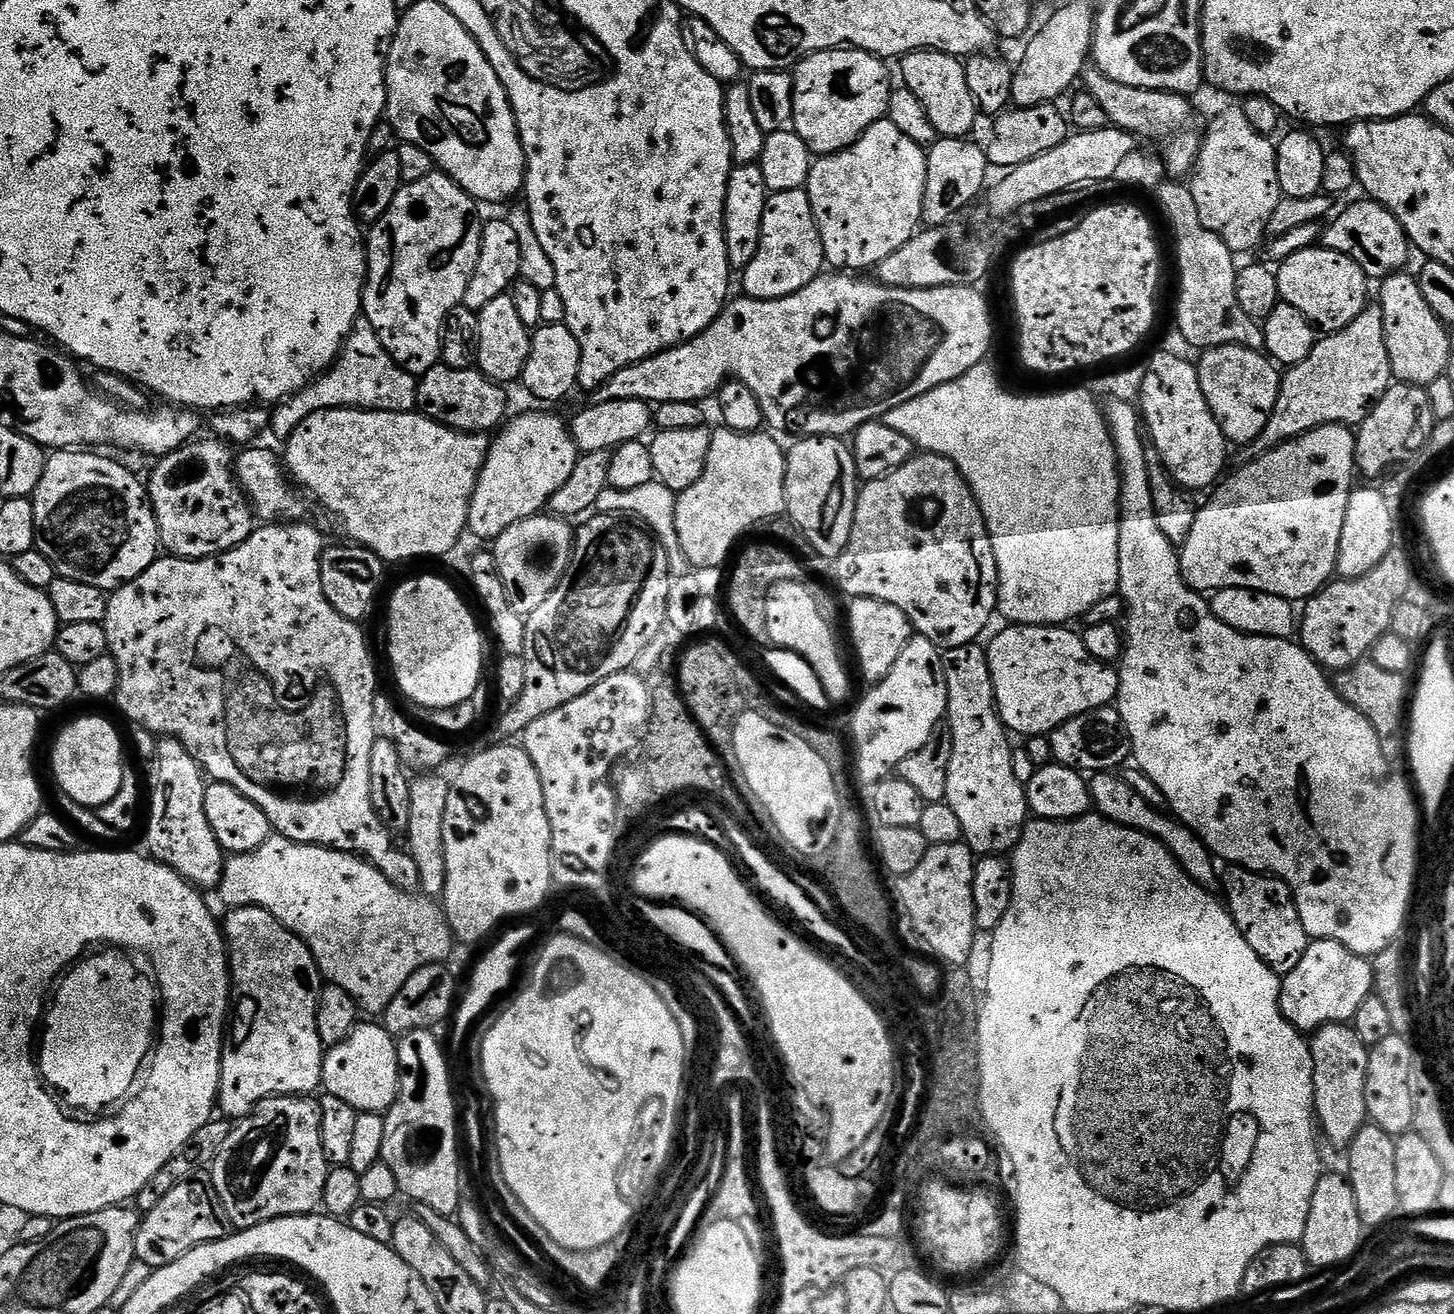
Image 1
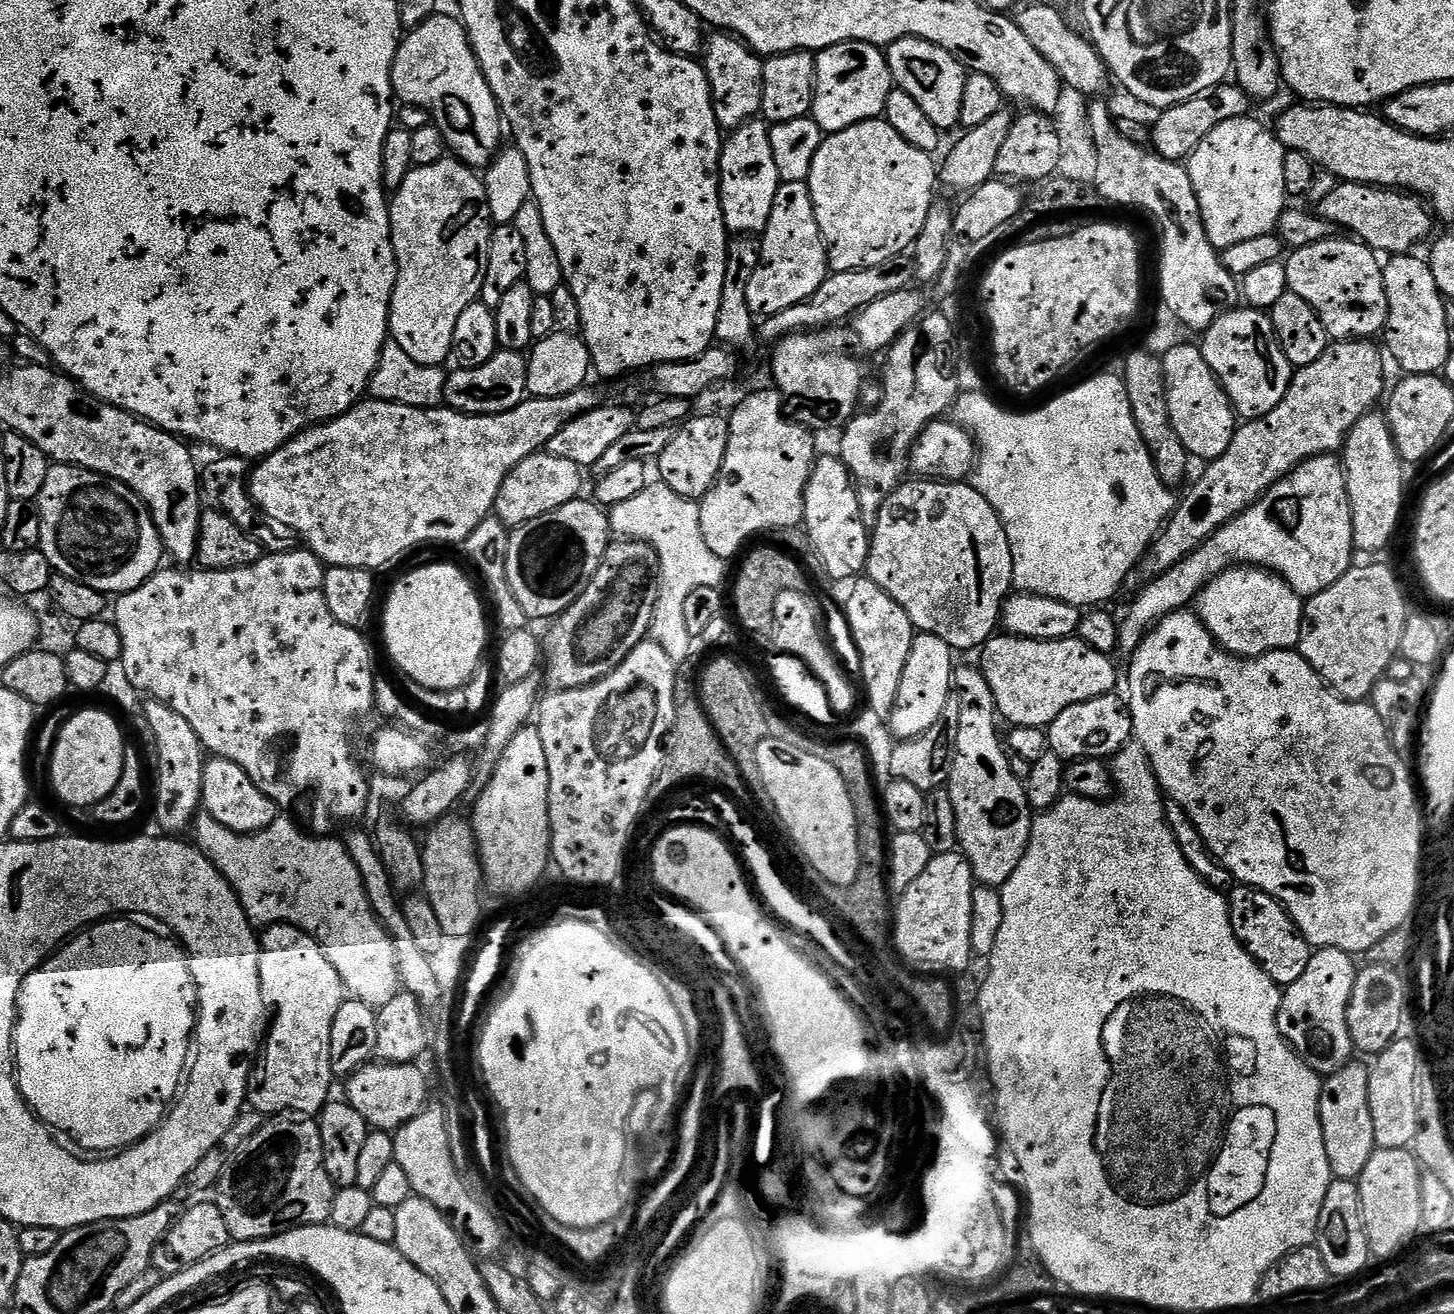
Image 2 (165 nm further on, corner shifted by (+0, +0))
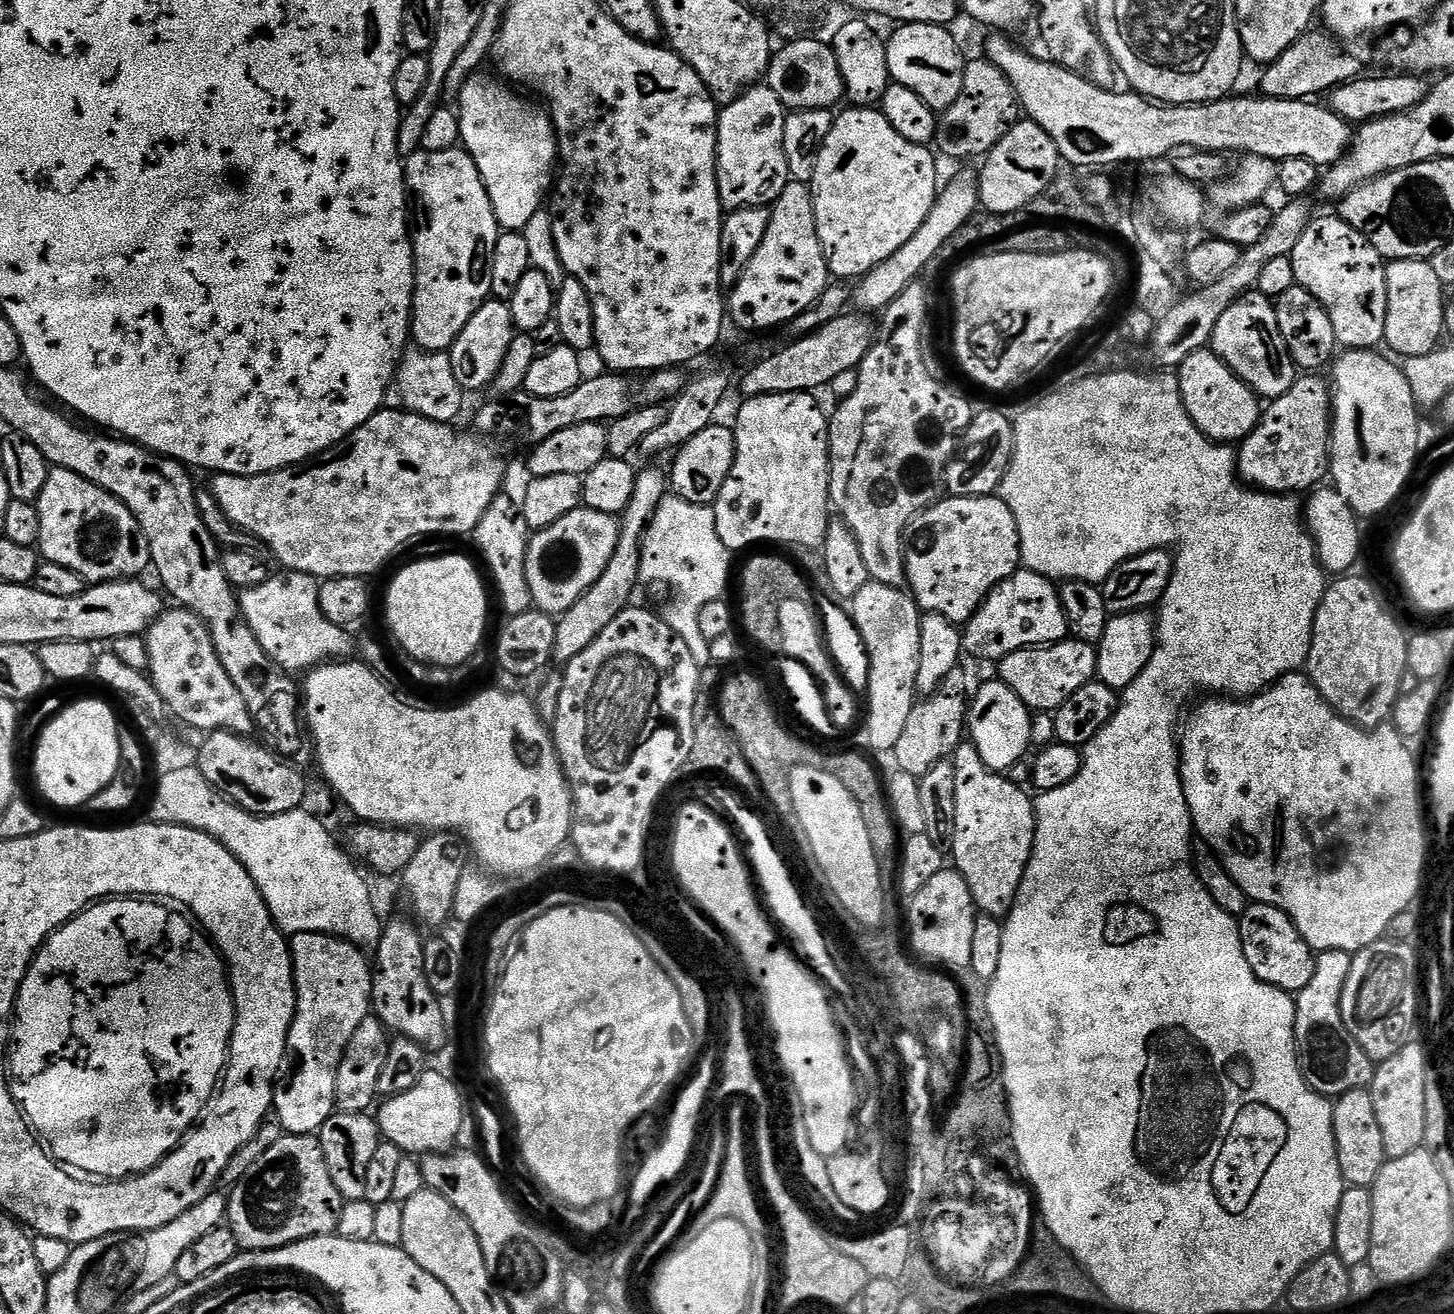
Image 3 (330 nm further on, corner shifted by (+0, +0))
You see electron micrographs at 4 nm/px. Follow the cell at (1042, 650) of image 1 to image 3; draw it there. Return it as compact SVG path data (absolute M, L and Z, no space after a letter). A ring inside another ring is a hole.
M1069 638L1059 640L1056 644L1046 644L1039 648L1023 648L1006 654L998 662L998 678L1018 698L1022 698L1024 705L1033 713L1050 712L1055 713L1057 708L1070 698L1070 694L1082 690L1093 680L1096 674L1096 650L1093 645Z

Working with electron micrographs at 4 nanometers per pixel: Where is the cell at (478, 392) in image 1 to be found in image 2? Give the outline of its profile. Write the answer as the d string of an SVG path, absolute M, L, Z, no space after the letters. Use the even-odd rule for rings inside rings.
M498 350L490 362L482 362L482 366L473 368L456 368L444 377L444 404L455 412L465 412L471 416L497 416L506 410L514 410L514 406L521 404L528 395L528 358L524 352Z

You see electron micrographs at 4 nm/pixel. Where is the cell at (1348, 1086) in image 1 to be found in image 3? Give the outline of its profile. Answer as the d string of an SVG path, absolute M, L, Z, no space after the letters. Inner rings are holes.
M1368 1088L1350 1090L1335 1097L1332 1104L1334 1142L1338 1150L1338 1166L1342 1170L1345 1185L1353 1188L1371 1188L1385 1162L1382 1146L1382 1130L1378 1126L1378 1114L1374 1114L1374 1098Z

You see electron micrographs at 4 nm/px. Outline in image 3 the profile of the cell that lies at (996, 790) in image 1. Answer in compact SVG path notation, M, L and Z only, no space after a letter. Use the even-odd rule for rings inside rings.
M961 742L951 757L954 766L954 834L950 860L955 871L966 878L966 886L970 886L970 894L974 898L977 909L985 916L997 918L1007 917L1008 911L1016 901L1024 871L1034 846L1036 833L1036 809L1033 797L1024 793L1019 784L1010 782L1007 775L991 772L982 762L978 750L971 742Z

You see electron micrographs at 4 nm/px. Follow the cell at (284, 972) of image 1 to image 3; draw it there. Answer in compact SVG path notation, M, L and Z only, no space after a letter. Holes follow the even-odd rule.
M300 932L296 936L291 937L290 947L292 949L292 969L294 970L294 986L296 987L296 1013L292 1019L290 1026L290 1034L288 1035L288 1052L290 1053L290 1068L292 1064L292 1077L288 1080L288 1085L277 1087L272 1093L272 1106L274 1109L275 1119L280 1121L284 1127L285 1133L289 1136L310 1136L319 1133L322 1125L326 1122L326 1118L330 1118L336 1111L336 1087L338 1086L338 1066L342 1062L342 1054L346 1050L346 1046L350 1042L350 1038L354 1038L354 1030L358 1030L359 1023L363 1022L370 1015L370 1001L372 999L372 964L370 963L363 951L351 940L342 940L338 936L327 936L321 932Z

